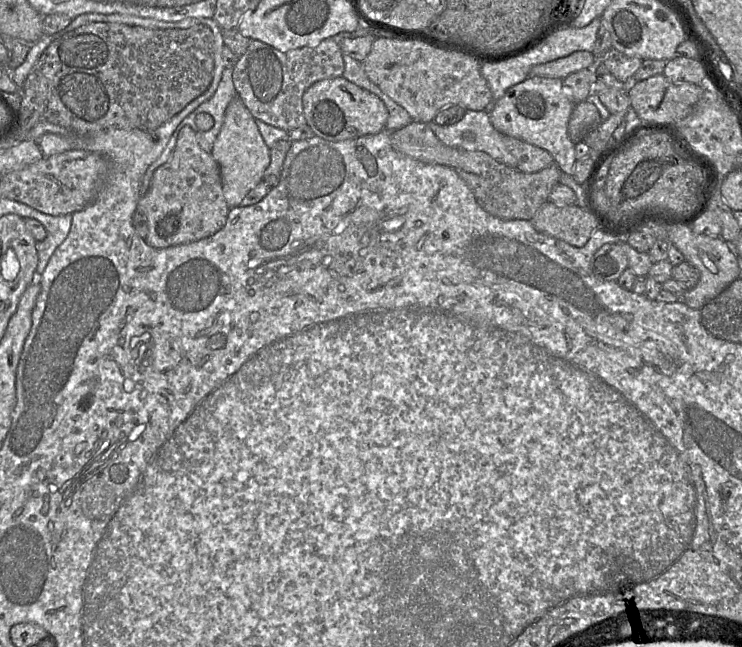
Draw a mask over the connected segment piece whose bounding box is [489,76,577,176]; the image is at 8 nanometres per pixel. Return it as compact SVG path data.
M534 76L510 87L496 101L489 116L494 128L503 135L545 149L552 155L561 172L573 176L577 160L575 144L568 135L568 122L574 107L562 79Z

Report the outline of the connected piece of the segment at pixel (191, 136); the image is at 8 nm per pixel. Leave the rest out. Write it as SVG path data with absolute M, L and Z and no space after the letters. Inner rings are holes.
M189 126L180 130L171 157L155 170L148 191L140 197L136 210L141 211L147 219L146 242L154 248L167 248L198 241L214 235L224 227L230 208L223 195L219 166L211 153L199 146L195 132Z

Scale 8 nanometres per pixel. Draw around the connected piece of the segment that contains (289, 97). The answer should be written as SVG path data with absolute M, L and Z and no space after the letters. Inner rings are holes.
M332 38L322 40L316 46L305 46L281 52L276 48L252 39L246 52L233 68L233 83L255 119L290 131L307 124L302 97L314 83L343 76L345 63L343 52Z

